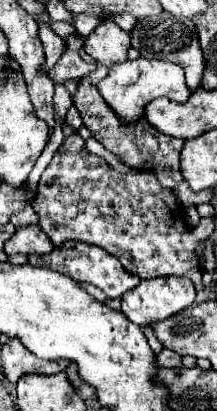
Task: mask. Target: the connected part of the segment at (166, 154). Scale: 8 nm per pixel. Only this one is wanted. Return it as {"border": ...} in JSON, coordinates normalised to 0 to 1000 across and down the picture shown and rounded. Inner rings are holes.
{"border":[[[488,161],[442,165],[433,175],[396,180],[369,204],[359,204],[359,224],[341,229],[341,258],[369,273],[369,287],[387,292],[387,307],[424,321],[424,331],[488,360],[507,365],[553,394],[571,394],[590,409],[627,409],[627,414],[682,414],[700,418],[728,443],[756,457],[802,457],[820,443],[839,443],[839,418],[829,418],[829,365],[848,355],[848,341],[820,341],[802,331],[765,331],[747,321],[728,321],[719,311],[700,311],[673,292],[636,292],[636,302],[562,302],[562,292],[544,292],[544,282],[525,282],[525,268],[470,243],[461,224],[452,224],[452,200],[498,180]]]}

